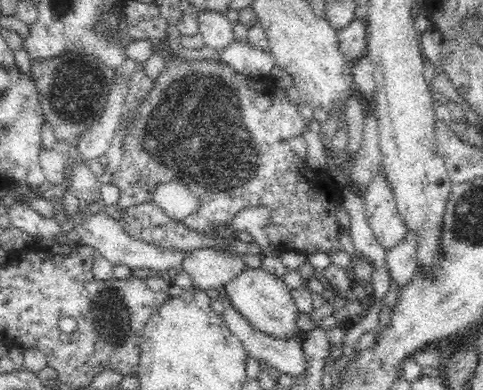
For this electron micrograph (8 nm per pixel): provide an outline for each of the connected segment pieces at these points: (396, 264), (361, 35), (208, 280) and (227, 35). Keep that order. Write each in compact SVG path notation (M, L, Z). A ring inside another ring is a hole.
M407 232L400 243L387 251L385 259L388 273L391 279L399 286L400 293L417 272L418 266L415 263L417 242L417 234L415 232Z
M357 16L344 28L338 29L337 39L344 57L355 63L366 56L367 35L367 21Z
M212 247L186 251L180 266L181 272L190 274L194 286L206 291L225 286L244 269L246 264L242 257Z
M204 10L196 13L196 18L206 46L214 50L224 50L235 40L233 22L226 13Z

